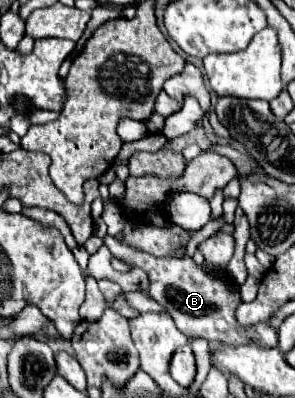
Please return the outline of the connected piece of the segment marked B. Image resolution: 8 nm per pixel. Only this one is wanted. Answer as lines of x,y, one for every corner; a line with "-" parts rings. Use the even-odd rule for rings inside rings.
108,234
104,238
104,244
110,248
112,256
148,274
148,280
150,280
148,294
174,316
176,326
186,336
206,338
208,342
222,340
226,344
246,344
246,340
258,340
258,344
266,344
268,348
278,344
276,330
270,324
256,324
256,326
242,328
242,324
236,320
236,308
242,304
242,298
238,290
232,290
234,284
228,276
206,272
200,266
196,266
192,258
154,260
154,256
146,256
146,252
134,252
132,248
118,244
118,240

